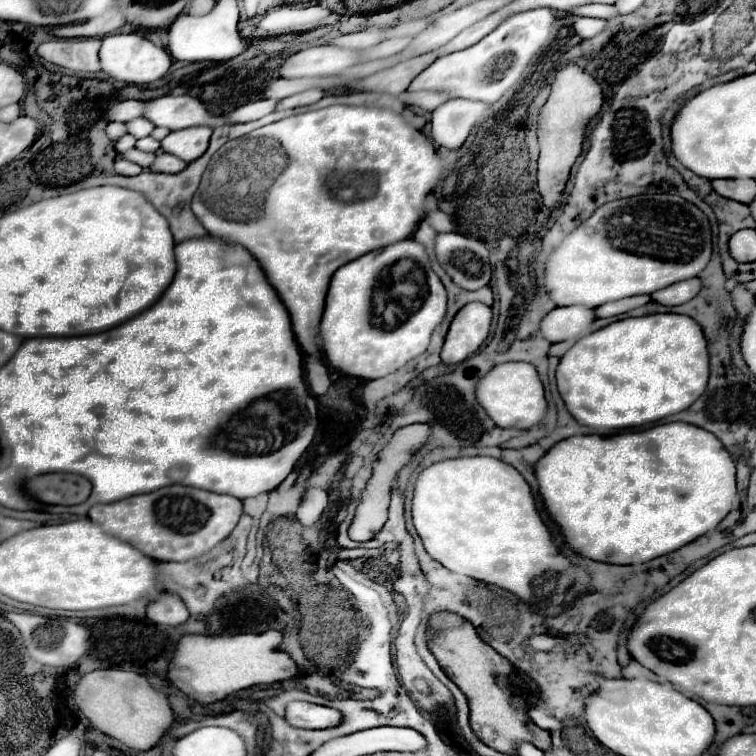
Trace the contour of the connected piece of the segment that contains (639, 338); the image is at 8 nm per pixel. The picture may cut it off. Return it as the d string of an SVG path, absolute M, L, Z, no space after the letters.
M689 316L623 318L583 336L557 366L557 388L573 418L591 428L637 428L687 410L709 382L703 328Z

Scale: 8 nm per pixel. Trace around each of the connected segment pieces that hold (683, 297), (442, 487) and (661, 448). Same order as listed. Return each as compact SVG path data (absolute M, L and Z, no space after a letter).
M691 278L691 280L671 284L665 290L657 290L657 292L651 294L651 298L655 302L663 304L663 306L679 306L679 304L685 304L685 302L693 300L699 290L701 290L701 280Z
M473 456L425 468L415 482L411 512L415 530L431 558L457 574L505 588L523 602L531 602L531 582L541 572L581 576L581 590L589 586L589 572L565 558L553 542L525 478L503 460Z
M669 422L615 436L571 436L557 442L535 466L539 492L561 526L567 544L591 560L641 564L697 540L731 512L737 496L737 468L721 440L693 424Z

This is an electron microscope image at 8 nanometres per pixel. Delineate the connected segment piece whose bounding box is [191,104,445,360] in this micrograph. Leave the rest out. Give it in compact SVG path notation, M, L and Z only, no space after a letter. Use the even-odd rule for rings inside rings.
M335 104L283 118L227 142L209 162L191 210L211 236L237 242L257 256L291 314L301 350L323 360L319 322L333 272L371 250L413 236L427 214L425 200L443 174L445 164L433 142L401 114L377 106Z

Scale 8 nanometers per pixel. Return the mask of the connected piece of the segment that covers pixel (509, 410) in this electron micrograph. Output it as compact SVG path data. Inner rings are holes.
M507 362L495 366L485 380L477 386L477 400L481 400L481 406L489 412L489 418L499 428L517 428L517 430L529 430L547 414L547 400L545 390L539 380L539 374L533 364L527 362Z

